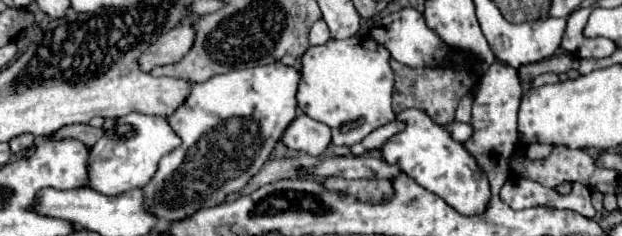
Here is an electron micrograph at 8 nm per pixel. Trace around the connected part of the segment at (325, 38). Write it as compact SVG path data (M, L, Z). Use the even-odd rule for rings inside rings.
M320 19L310 29L310 43L312 45L322 45L322 43L328 43L328 41L330 41L330 31L328 31L326 23Z

